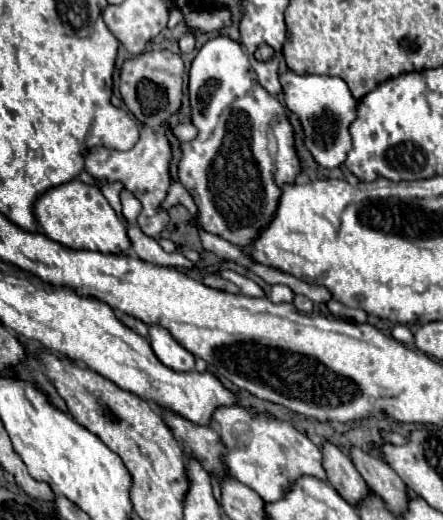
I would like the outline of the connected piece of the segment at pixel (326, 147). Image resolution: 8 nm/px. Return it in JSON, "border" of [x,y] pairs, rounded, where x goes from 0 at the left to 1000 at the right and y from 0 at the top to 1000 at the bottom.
{"border":[[[661,138],[630,146],[639,165],[643,204],[675,223],[684,246],[684,277],[707,308],[729,323],[765,323],[792,288],[788,246],[806,227],[806,192],[792,185],[774,150],[761,146],[670,146]]]}

